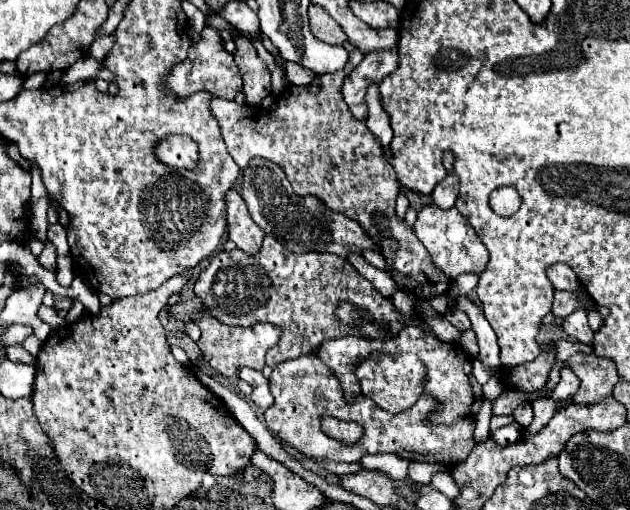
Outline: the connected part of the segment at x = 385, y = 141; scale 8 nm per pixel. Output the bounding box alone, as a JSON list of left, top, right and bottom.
[366,85,392,147]

